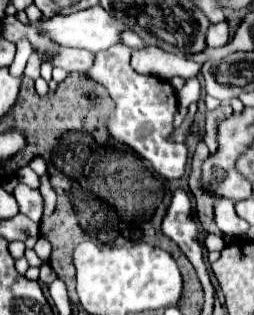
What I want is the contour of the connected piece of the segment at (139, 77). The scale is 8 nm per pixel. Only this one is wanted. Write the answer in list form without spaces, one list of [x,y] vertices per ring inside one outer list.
[[[128,45],[110,47],[108,51],[96,53],[96,63],[92,65],[92,71],[88,71],[92,79],[108,89],[110,97],[116,103],[116,109],[108,119],[110,135],[134,149],[140,157],[148,159],[152,167],[166,179],[180,179],[186,171],[188,147],[184,143],[170,141],[170,135],[174,131],[174,115],[178,111],[176,91],[166,79],[134,71],[130,65],[130,55],[132,49]]]

